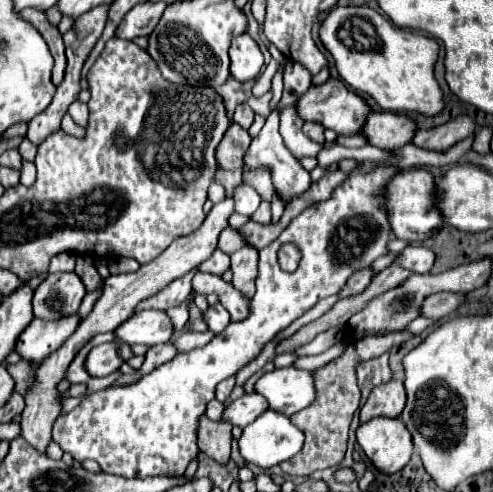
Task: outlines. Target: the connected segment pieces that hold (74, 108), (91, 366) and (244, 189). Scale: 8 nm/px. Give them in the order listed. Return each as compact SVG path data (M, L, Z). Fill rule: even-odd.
M74 101L74 105L70 105L68 113L70 113L70 117L72 117L78 125L86 127L86 123L88 123L88 107L86 107L86 103Z
M104 343L104 345L94 347L88 353L88 357L86 357L86 373L90 373L92 377L106 377L106 375L118 371L122 363L124 361L116 353L116 345L114 343Z
M240 183L234 193L232 193L232 199L234 199L234 207L236 207L236 213L242 213L242 215L252 215L258 205L260 205L260 195L256 193L254 187L246 185L246 183Z

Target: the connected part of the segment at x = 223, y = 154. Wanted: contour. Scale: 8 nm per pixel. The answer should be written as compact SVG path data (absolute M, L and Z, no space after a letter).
M232 123L216 149L218 165L224 169L242 169L244 153L248 149L250 141L252 141L250 133L246 129L242 129L238 123Z

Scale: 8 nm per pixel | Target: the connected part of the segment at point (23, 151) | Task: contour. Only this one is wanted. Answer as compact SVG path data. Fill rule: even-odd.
M24 137L18 151L23 160L26 161L34 161L36 153L37 153L37 146L32 144L27 137Z

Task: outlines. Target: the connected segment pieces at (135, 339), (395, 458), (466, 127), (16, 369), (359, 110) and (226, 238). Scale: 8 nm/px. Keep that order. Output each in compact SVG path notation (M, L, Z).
M144 309L136 311L128 321L124 321L116 331L116 339L120 343L144 343L148 347L166 343L172 335L172 323L166 311L158 309Z
M374 417L374 421L360 423L356 431L356 439L364 449L364 453L370 457L370 461L384 473L400 471L410 461L410 455L414 451L410 431L406 429L406 425L402 425L400 417Z
M458 115L454 119L450 119L444 125L438 127L430 127L430 129L420 129L412 143L424 149L436 149L436 151L444 151L450 145L454 145L456 141L468 137L470 133L476 131L476 123L470 115Z
M20 361L16 365L8 365L6 369L16 381L16 389L14 391L24 397L30 391L30 385L34 383L34 377L36 377L36 371L30 369L30 361Z
M328 79L324 85L310 87L300 97L300 101L296 103L296 109L298 109L298 113L304 121L322 123L326 129L332 129L338 135L358 135L358 133L362 133L364 121L372 111L370 105L366 103L366 99L362 99L354 91L350 91L340 79Z
M226 227L226 229L220 233L218 247L220 247L224 253L232 255L234 251L246 247L246 237L244 237L238 229L234 229L234 227Z

